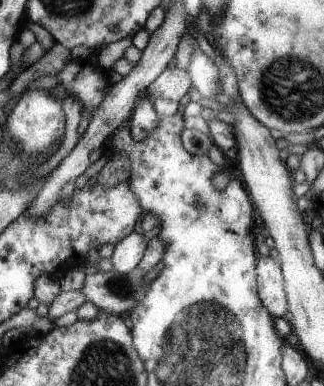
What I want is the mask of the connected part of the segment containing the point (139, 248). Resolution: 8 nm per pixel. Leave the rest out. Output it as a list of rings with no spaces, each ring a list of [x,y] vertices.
[[[136,232],[123,237],[123,240],[115,245],[113,257],[111,257],[112,272],[127,275],[136,269],[145,254],[148,241],[141,233]]]

